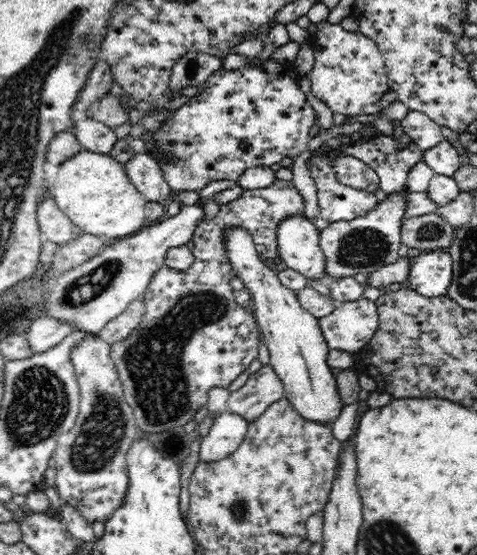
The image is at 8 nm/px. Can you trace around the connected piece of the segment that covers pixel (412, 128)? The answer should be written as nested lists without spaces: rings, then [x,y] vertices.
[[[409,111],[402,120],[402,126],[411,142],[423,151],[446,141],[441,132],[441,125],[422,112]]]

